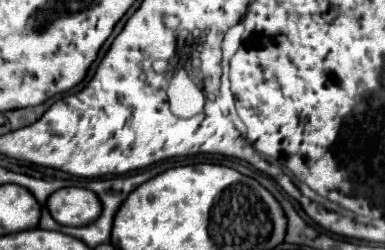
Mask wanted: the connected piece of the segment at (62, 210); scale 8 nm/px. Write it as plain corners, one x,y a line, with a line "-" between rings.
64,187
48,199
48,209
60,225
80,227
100,217
100,199
90,189

